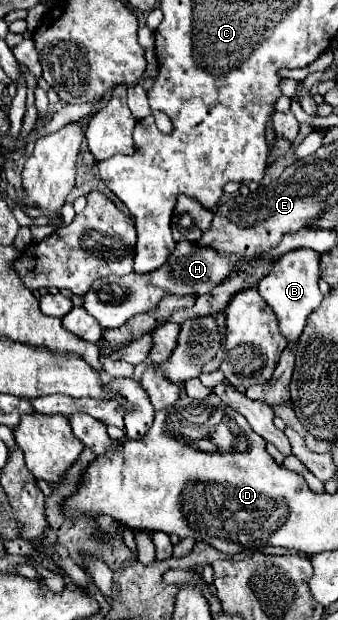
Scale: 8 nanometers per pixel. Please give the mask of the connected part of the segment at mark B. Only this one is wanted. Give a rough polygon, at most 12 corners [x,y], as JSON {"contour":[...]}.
{"contour":[[292,250],[256,282],[288,346],[322,302],[320,254]]}

